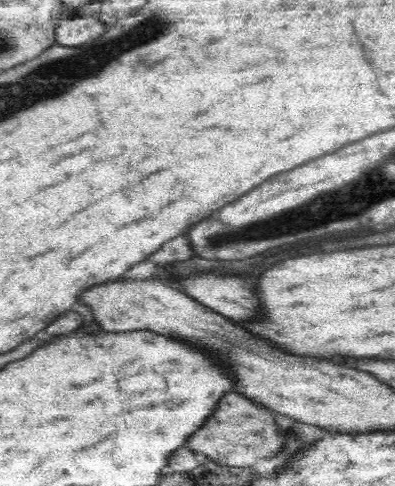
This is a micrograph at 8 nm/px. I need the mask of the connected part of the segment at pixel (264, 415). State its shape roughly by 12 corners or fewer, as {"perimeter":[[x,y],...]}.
{"perimeter":[[230,394],[185,446],[250,468],[288,440],[267,409]]}

